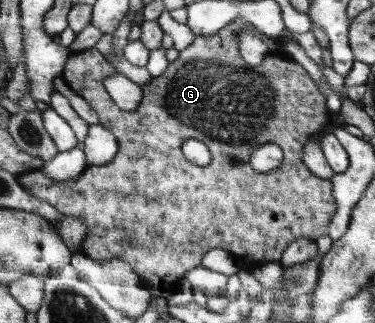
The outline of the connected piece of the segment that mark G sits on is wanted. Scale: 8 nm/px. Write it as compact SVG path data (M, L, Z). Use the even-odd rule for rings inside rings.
M234 20L225 28L216 33L216 35L208 37L196 37L196 40L189 44L184 50L180 51L178 58L166 67L166 70L160 76L153 76L148 84L142 86L142 101L134 110L125 111L116 107L116 104L110 99L104 82L107 76L114 74L116 67L112 65L105 55L96 48L86 49L76 54L71 54L64 65L60 76L63 77L65 83L74 90L90 108L96 111L99 116L98 122L114 134L118 141L118 152L108 164L102 166L91 165L81 174L79 180L60 180L56 182L48 178L43 169L36 170L31 173L19 174L18 181L24 190L29 191L32 195L38 196L40 199L46 199L52 206L58 209L62 214L69 217L78 218L86 223L88 233L86 239L81 246L81 252L93 258L94 260L104 262L111 258L124 259L132 267L132 270L139 276L140 283L151 290L153 298L159 297L162 293L172 286L179 279L182 279L189 270L198 267L201 264L203 256L212 249L222 249L231 253L233 256L243 258L246 262L250 262L252 266L258 266L267 262L275 262L281 259L284 249L298 238L306 238L313 241L318 238L326 237L329 231L328 225L336 212L337 206L335 198L332 196L332 183L329 179L323 179L314 176L306 165L302 162L302 151L304 145L310 136L318 131L330 126L332 122L332 112L327 107L327 97L321 94L316 88L313 78L304 70L301 64L298 64L292 58L285 56L285 60L272 60L272 56L266 56L259 65L248 64L241 56L239 51L238 35L244 29L254 28L244 22L244 20ZM186 138L198 138L209 148L211 152L211 161L206 166L196 166L191 163L184 163L181 154L181 142ZM276 143L283 150L282 164L270 172L258 172L252 168L250 157L252 153L262 144Z

